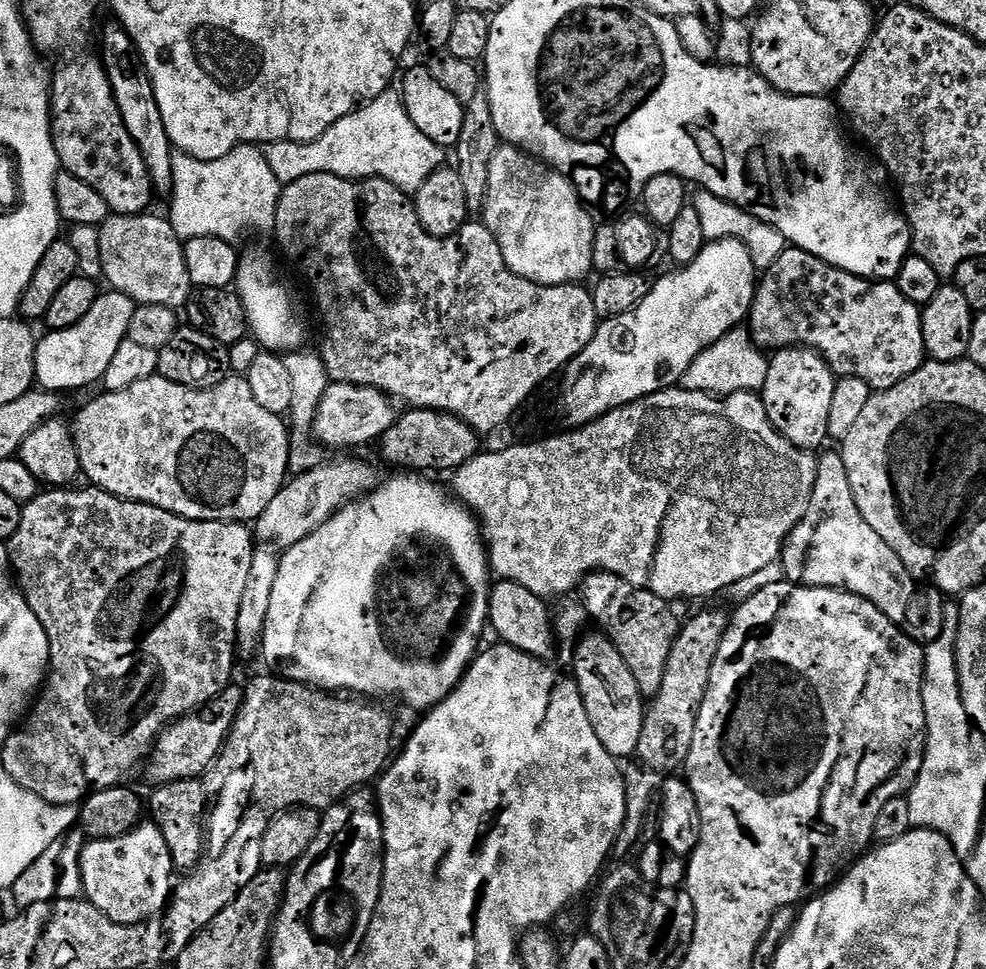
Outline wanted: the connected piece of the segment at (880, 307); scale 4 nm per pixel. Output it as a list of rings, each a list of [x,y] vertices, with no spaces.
[[[795,246],[785,247],[771,262],[773,264],[769,266],[768,273],[765,276],[763,273],[757,283],[752,310],[746,321],[746,328],[752,331],[751,343],[756,348],[811,348],[823,356],[837,377],[853,376],[880,390],[894,387],[926,363],[921,305],[906,299],[895,283],[873,282],[863,276],[843,272]]]

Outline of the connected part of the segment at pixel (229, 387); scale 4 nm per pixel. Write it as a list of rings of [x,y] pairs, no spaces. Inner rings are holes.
[[[236,374],[229,375],[228,379],[223,380],[222,383],[216,384],[213,388],[187,388],[181,384],[170,382],[162,375],[151,376],[142,382],[134,382],[134,386],[130,386],[126,390],[118,390],[117,392],[104,392],[100,394],[97,400],[92,400],[80,413],[76,416],[76,424],[74,423],[74,439],[76,441],[76,452],[80,455],[80,471],[86,477],[89,476],[91,483],[97,488],[101,488],[103,492],[109,492],[111,496],[120,496],[124,500],[136,500],[139,504],[149,504],[150,506],[158,506],[167,512],[173,512],[176,516],[181,516],[187,520],[227,520],[229,522],[252,522],[259,521],[260,516],[266,510],[266,506],[270,506],[270,502],[274,502],[274,498],[279,494],[280,489],[286,483],[286,477],[289,475],[288,470],[288,433],[290,431],[289,425],[285,423],[281,417],[276,416],[270,410],[266,410],[262,406],[258,406],[258,402],[254,398],[254,394],[250,390],[247,379],[236,377]]]

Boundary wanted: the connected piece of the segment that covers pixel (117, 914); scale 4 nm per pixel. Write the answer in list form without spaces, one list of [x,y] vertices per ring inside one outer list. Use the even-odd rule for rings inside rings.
[[[151,822],[141,823],[133,832],[122,838],[110,840],[88,840],[84,845],[84,852],[80,855],[80,877],[84,887],[83,895],[106,918],[116,924],[125,926],[143,925],[143,920],[151,916],[159,917],[167,909],[174,891],[174,869],[170,852],[162,834]]]

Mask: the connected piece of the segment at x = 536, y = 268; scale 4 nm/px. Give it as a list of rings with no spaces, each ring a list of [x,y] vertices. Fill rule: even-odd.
[[[515,146],[497,147],[490,158],[482,223],[488,227],[490,234],[494,234],[508,269],[535,284],[574,284],[583,281],[583,276],[593,271],[592,247],[596,241],[597,225],[592,224],[591,214],[580,205],[580,196],[568,180],[571,179],[565,173],[557,172]]]

